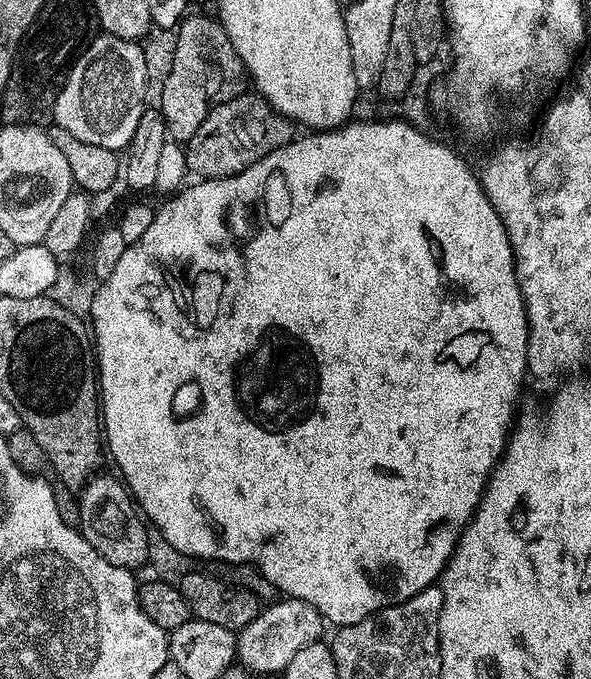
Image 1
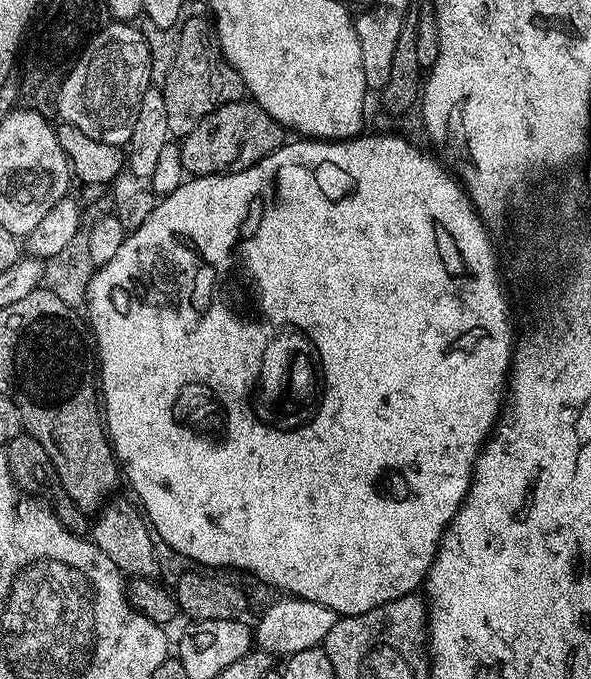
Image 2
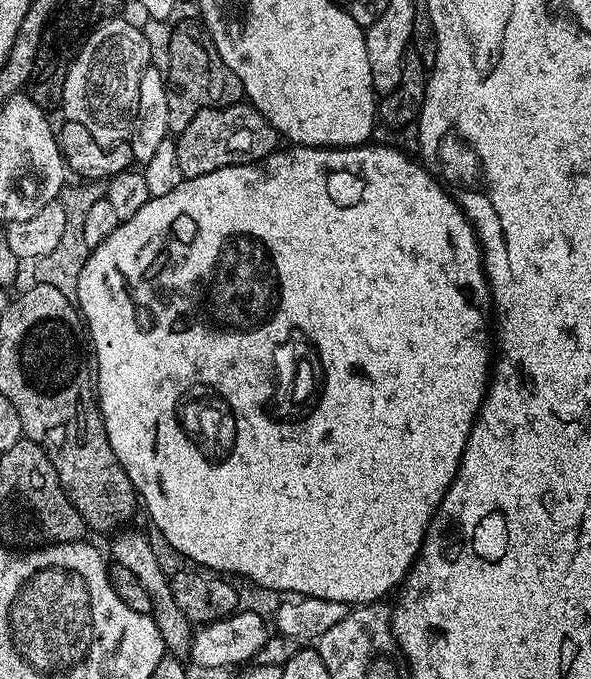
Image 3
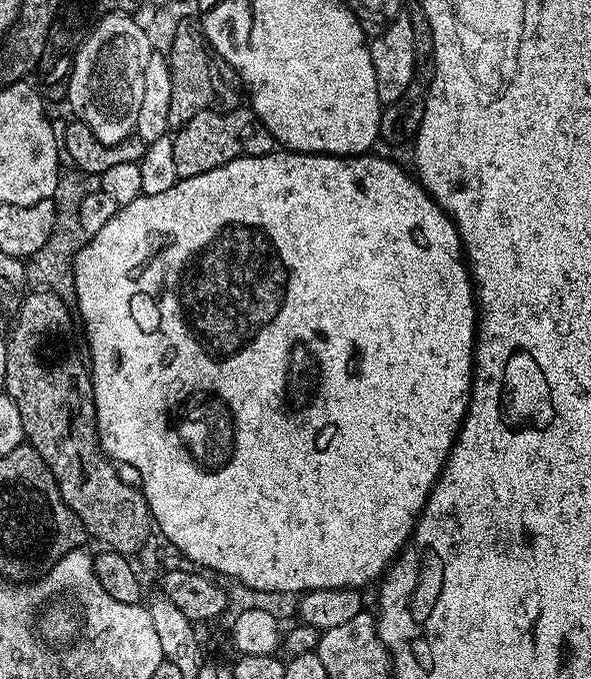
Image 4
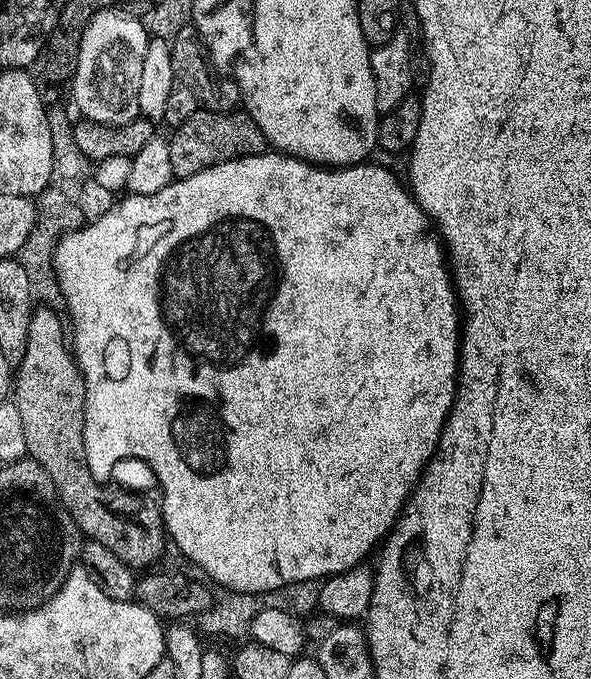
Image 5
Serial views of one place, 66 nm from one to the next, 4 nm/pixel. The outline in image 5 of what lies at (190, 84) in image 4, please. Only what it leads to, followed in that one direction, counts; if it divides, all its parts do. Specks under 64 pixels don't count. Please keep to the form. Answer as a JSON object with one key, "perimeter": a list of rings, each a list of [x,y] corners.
{"perimeter":[[[191,23],[182,26],[170,41],[172,53],[170,66],[174,66],[174,86],[170,86],[170,98],[166,98],[166,114],[163,123],[169,129],[176,128],[190,114],[199,112],[230,112],[241,103],[240,91],[235,80],[216,71],[200,38],[200,31]]]}

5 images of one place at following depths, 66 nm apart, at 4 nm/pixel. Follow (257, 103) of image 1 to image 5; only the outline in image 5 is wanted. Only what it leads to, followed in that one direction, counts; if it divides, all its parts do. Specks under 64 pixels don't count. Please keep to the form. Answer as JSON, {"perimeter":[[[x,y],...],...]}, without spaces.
{"perimeter":[[[244,110],[190,114],[186,122],[171,129],[167,141],[170,146],[172,175],[176,178],[198,174],[210,166],[218,166],[243,156],[261,156],[269,147],[268,140],[262,130],[258,130],[254,118],[250,118]]]}

